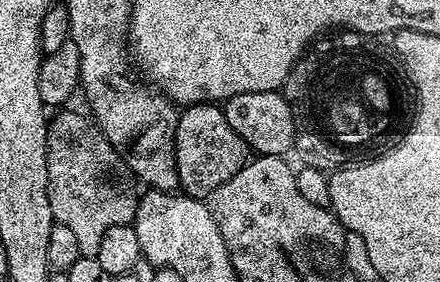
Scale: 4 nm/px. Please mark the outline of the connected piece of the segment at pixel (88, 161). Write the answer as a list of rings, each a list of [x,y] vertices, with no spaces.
[[[70,108],[57,110],[47,124],[48,182],[45,191],[55,224],[71,228],[83,257],[95,257],[106,230],[133,222],[137,200],[116,191],[102,180],[110,169],[119,166],[121,157],[89,114]]]

